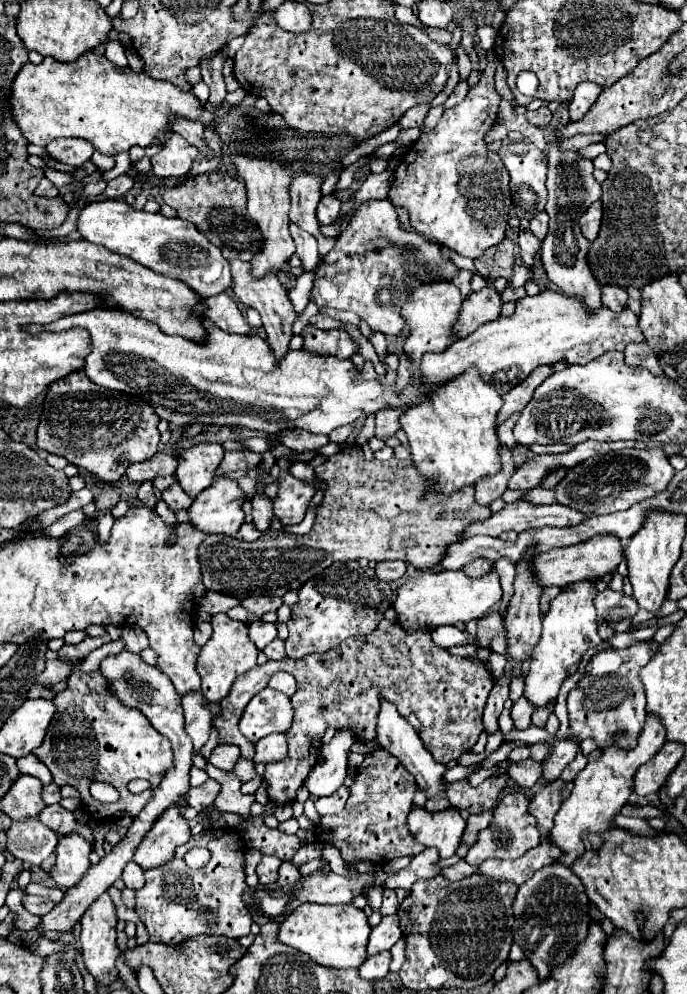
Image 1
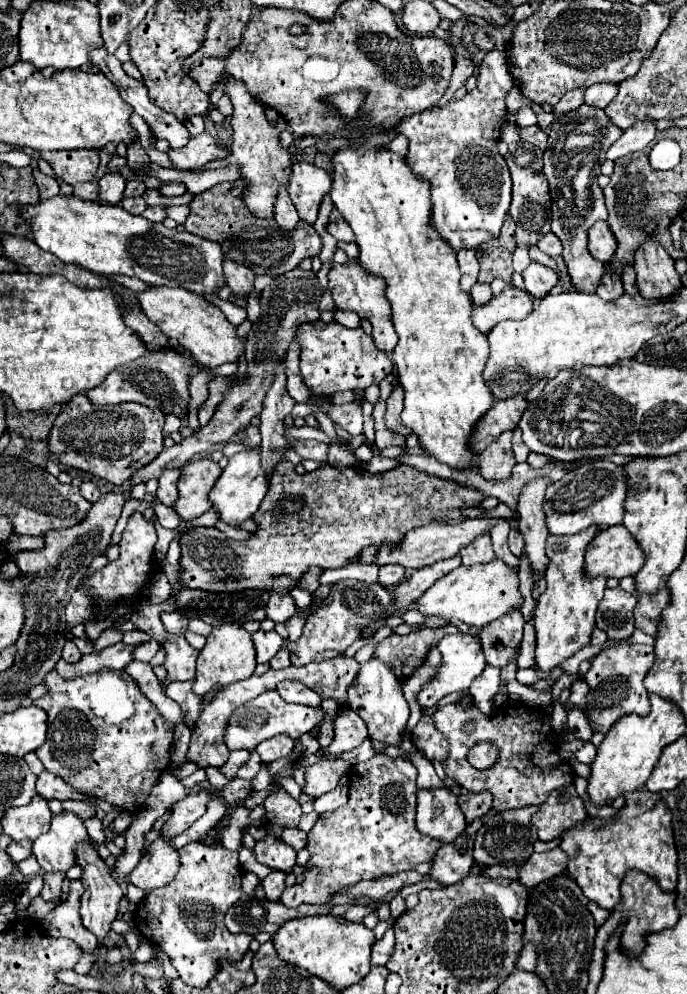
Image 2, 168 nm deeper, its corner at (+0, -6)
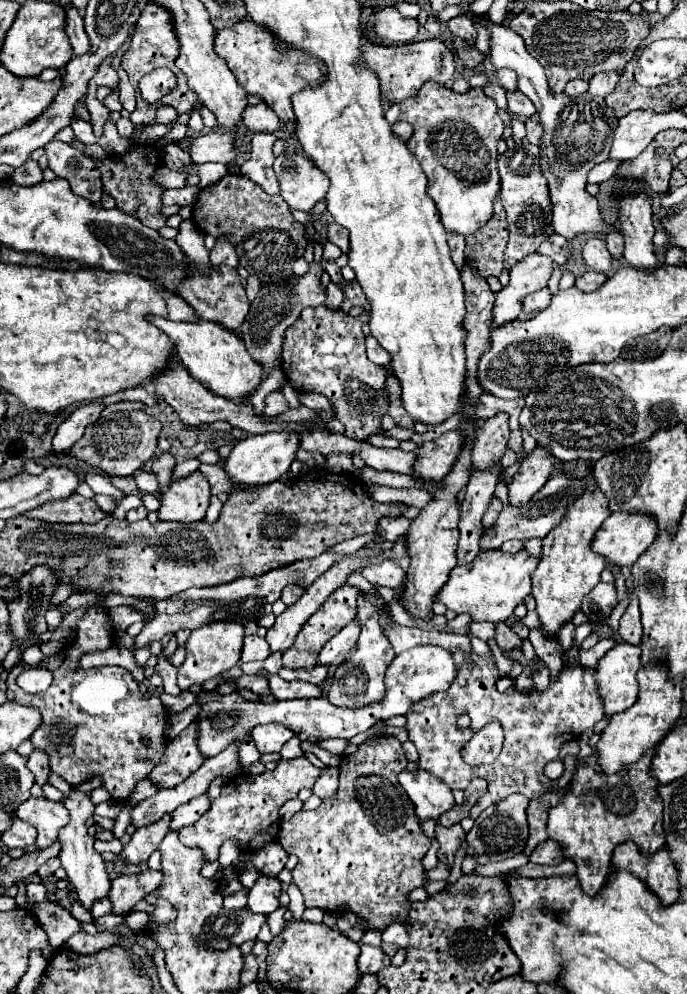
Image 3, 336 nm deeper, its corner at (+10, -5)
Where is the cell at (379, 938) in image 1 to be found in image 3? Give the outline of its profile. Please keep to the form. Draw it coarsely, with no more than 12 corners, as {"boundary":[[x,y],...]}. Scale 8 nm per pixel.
{"boundary":[[362,944],[358,968],[376,974],[390,956],[380,946]]}

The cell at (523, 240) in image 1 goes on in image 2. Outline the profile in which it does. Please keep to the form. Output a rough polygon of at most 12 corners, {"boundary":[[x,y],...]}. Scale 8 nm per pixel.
{"boundary":[[530,263],[522,273],[526,291],[548,297],[558,283],[552,269]]}

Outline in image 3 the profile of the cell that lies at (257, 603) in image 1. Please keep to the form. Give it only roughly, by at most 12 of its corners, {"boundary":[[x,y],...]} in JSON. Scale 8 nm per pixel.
{"boundary":[[290,584],[282,590],[282,602],[286,606],[302,596],[304,588]]}

